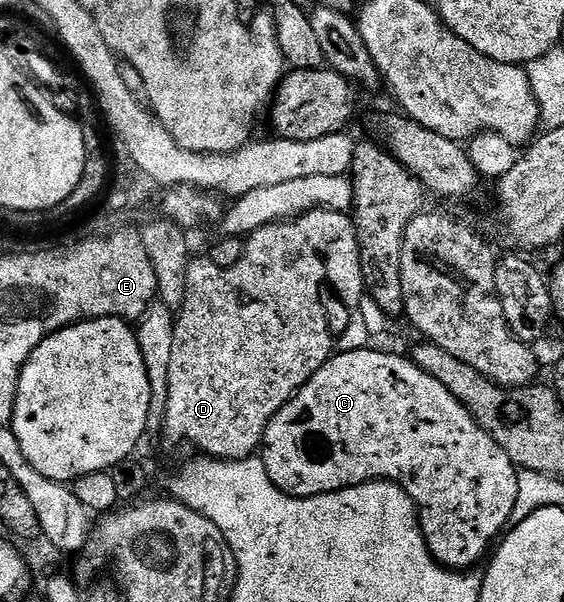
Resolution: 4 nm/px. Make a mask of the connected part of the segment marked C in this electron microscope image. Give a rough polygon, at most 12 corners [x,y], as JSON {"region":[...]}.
{"region":[[332,359],[260,452],[295,498],[389,481],[430,556],[470,570],[515,515],[486,444]]}

